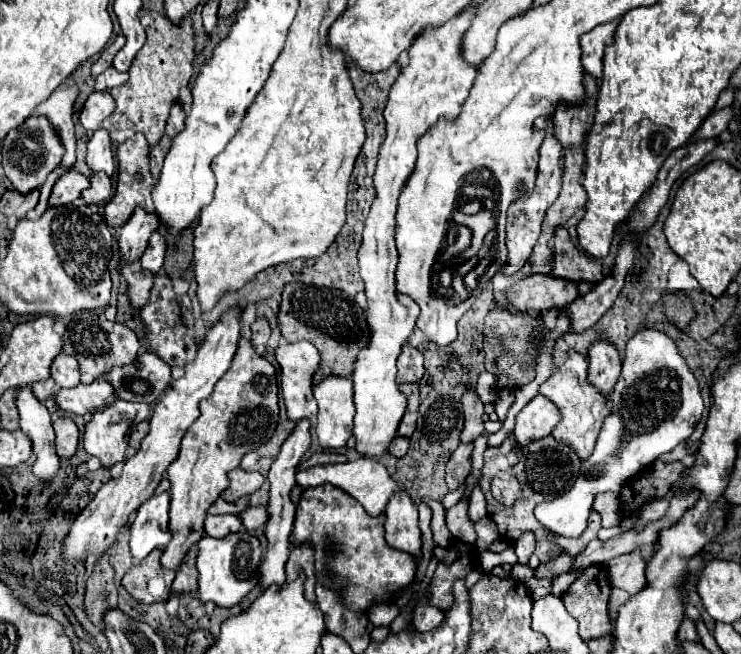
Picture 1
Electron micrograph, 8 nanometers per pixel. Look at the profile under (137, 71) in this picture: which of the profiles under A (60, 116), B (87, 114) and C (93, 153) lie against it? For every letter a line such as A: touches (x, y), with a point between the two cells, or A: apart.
A: apart
B: touches (113, 109)
C: touches (109, 134)

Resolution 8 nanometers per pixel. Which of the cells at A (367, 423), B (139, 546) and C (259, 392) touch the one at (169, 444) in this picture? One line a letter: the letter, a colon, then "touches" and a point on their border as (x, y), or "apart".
A: apart
B: touches (144, 502)
C: touches (199, 409)

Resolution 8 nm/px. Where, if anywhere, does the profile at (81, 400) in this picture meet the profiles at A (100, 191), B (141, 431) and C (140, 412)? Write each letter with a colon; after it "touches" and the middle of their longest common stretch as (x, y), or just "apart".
A: apart
B: apart
C: touches (101, 409)

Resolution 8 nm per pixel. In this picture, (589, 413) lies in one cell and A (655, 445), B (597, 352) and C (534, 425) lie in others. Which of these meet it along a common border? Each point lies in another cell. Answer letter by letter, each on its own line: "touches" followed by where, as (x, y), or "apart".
A: touches (600, 429)
B: touches (589, 381)
C: touches (555, 406)

